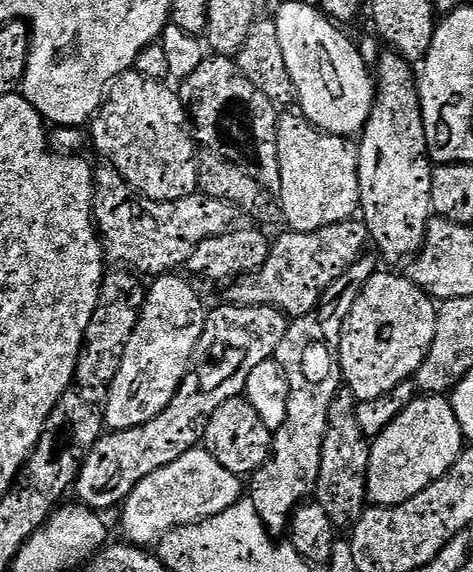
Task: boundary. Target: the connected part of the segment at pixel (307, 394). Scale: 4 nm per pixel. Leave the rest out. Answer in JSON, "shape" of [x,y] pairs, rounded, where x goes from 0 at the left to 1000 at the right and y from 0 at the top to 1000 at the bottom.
{"shape":[[[662,563],[634,577],[613,568],[609,584],[586,603],[581,621],[611,664],[611,705],[592,748],[577,760],[569,801],[537,822],[522,843],[522,869],[535,876],[554,913],[571,930],[600,928],[619,890],[655,869],[670,848],[679,809],[679,776],[696,745],[696,719],[712,680],[723,680],[725,656],[708,612],[687,600],[679,570]]]}

